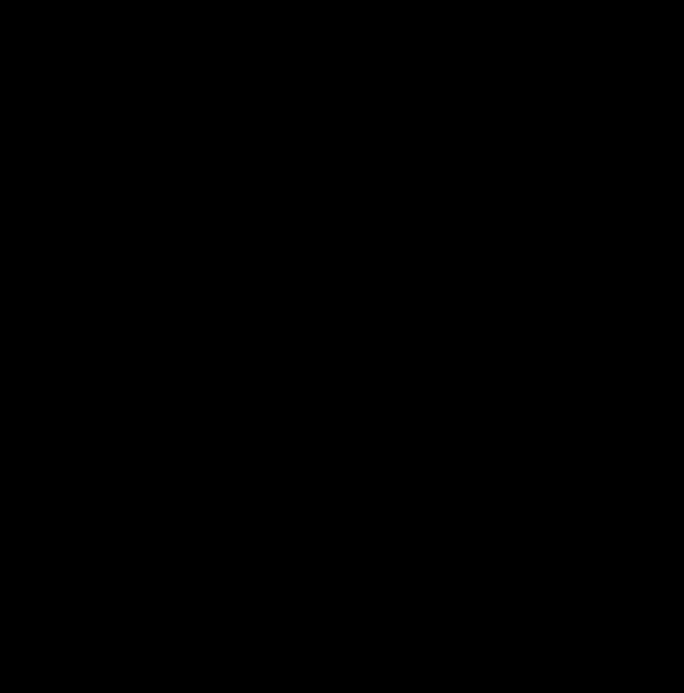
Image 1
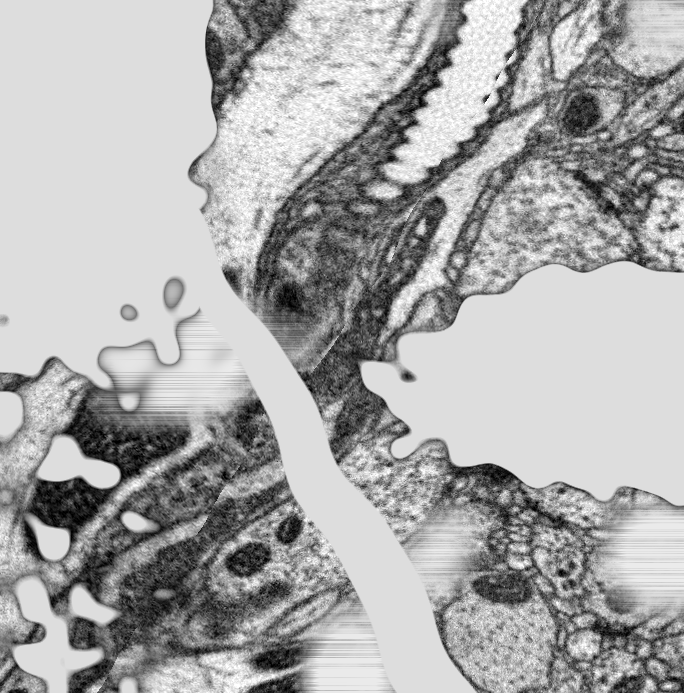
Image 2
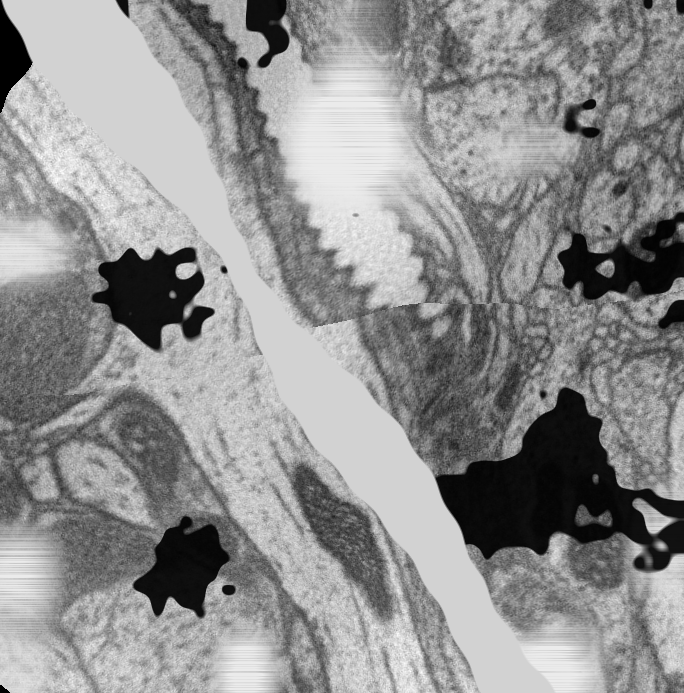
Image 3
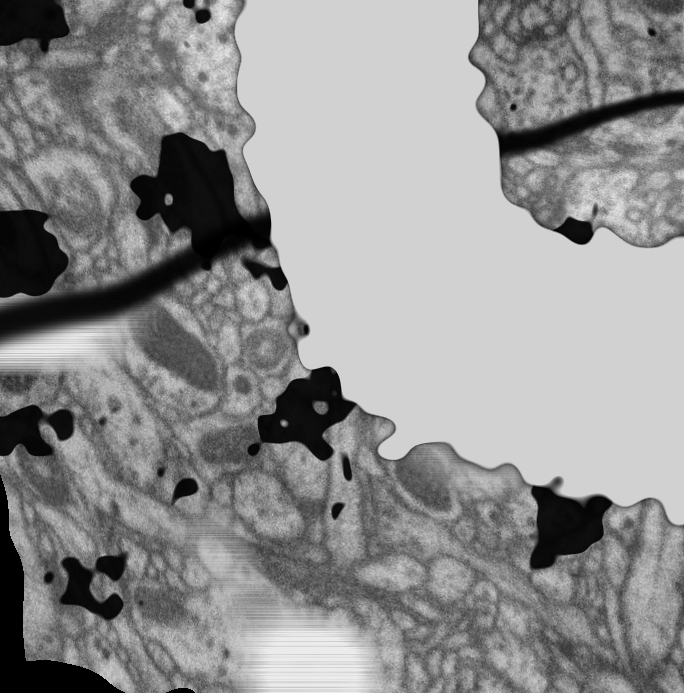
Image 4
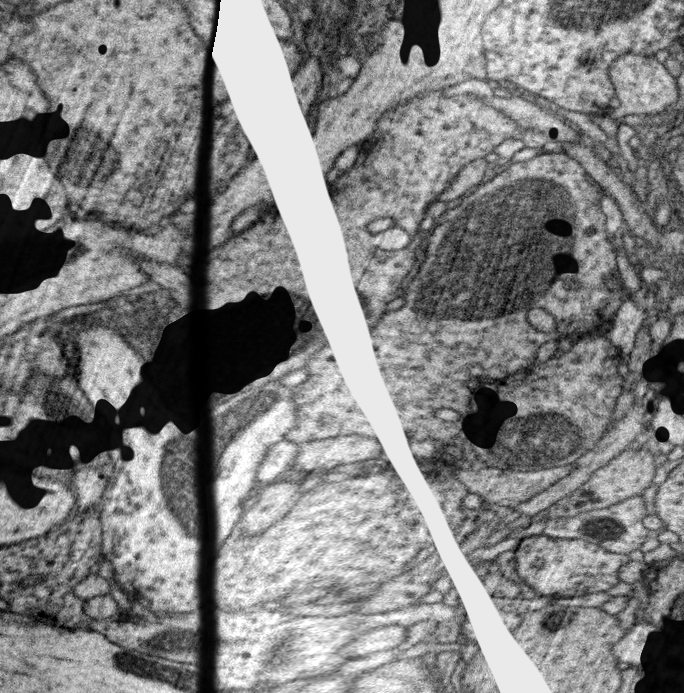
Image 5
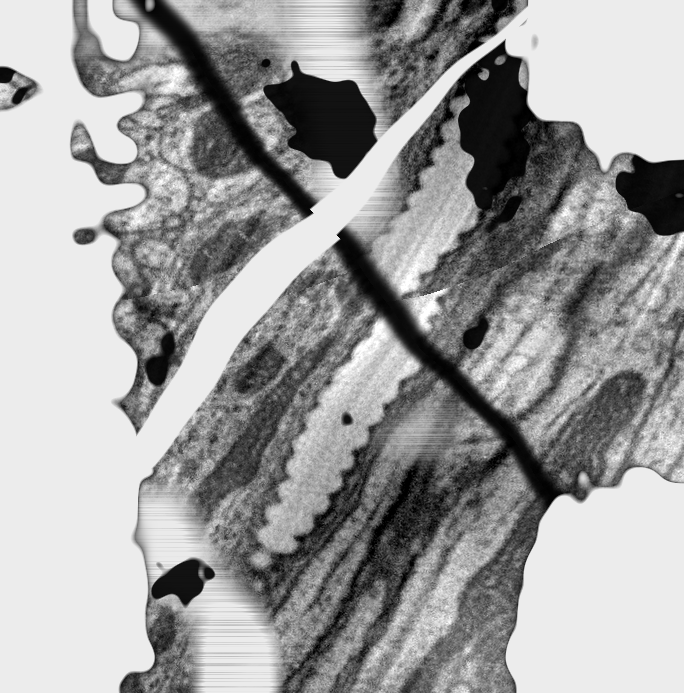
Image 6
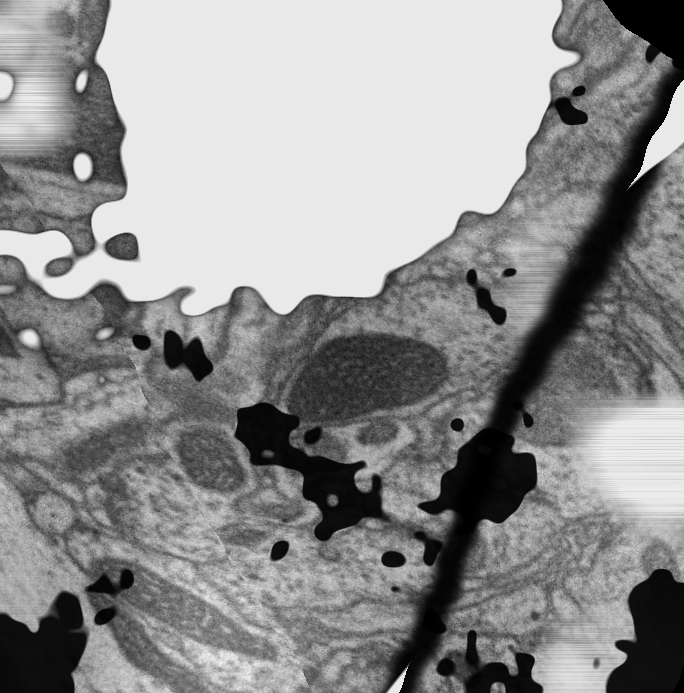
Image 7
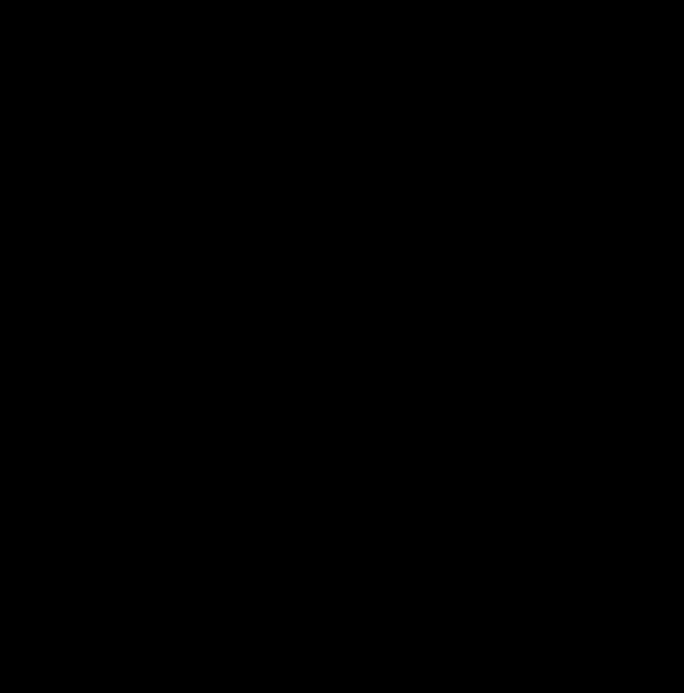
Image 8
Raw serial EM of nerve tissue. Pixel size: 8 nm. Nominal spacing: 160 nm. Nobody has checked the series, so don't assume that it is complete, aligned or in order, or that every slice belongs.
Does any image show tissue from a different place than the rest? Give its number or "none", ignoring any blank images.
4

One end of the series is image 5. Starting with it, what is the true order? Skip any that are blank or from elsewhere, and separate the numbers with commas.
5, 7, 2, 3, 6

